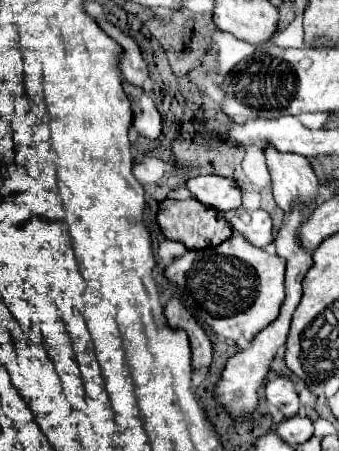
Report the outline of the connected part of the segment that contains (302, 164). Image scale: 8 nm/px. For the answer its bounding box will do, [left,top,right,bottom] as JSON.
[266,146,318,212]

